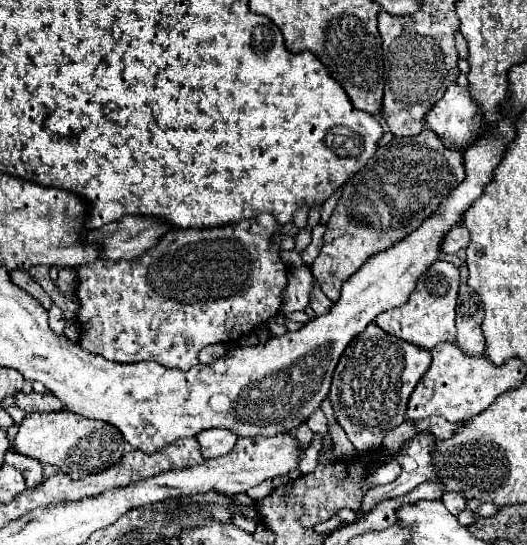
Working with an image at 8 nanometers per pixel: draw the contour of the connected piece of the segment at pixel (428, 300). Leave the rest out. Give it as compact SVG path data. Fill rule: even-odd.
M435 261L417 281L409 301L397 309L377 315L375 323L389 335L431 349L437 343L455 343L455 305L459 291L459 269L447 261Z

